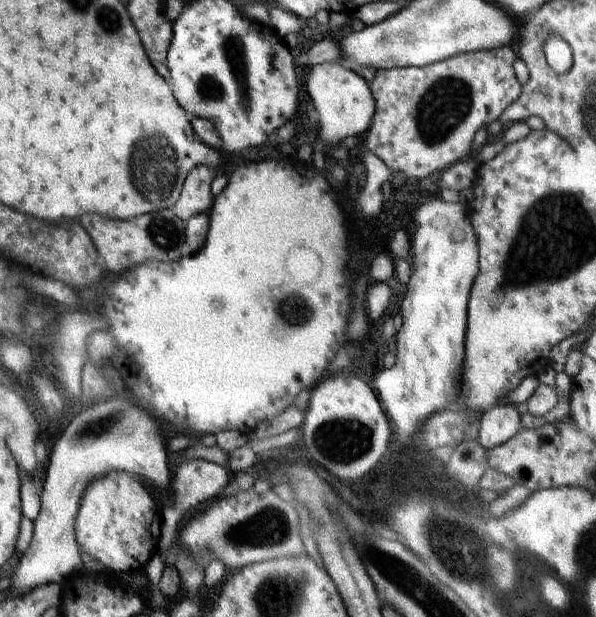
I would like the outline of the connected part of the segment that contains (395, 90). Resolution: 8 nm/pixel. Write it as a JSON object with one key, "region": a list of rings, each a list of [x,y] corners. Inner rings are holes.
{"region":[[[503,46],[495,50],[458,54],[422,67],[377,70],[369,86],[376,102],[366,133],[369,152],[377,155],[392,171],[400,171],[416,179],[424,179],[434,171],[446,170],[469,157],[476,131],[498,120],[502,112],[520,97],[521,85],[512,66],[516,58],[514,49]]]}

